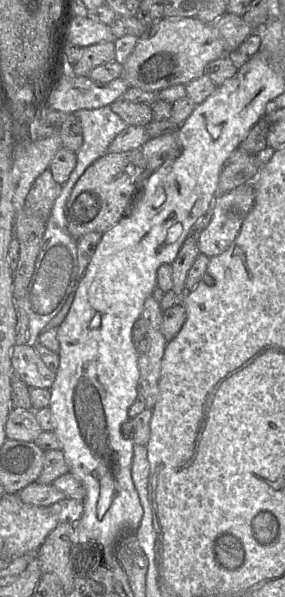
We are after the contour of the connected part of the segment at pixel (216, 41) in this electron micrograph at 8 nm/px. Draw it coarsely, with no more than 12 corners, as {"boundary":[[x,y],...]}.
{"boundary":[[161,18],[123,64],[129,87],[187,85],[225,55],[213,24]]}

